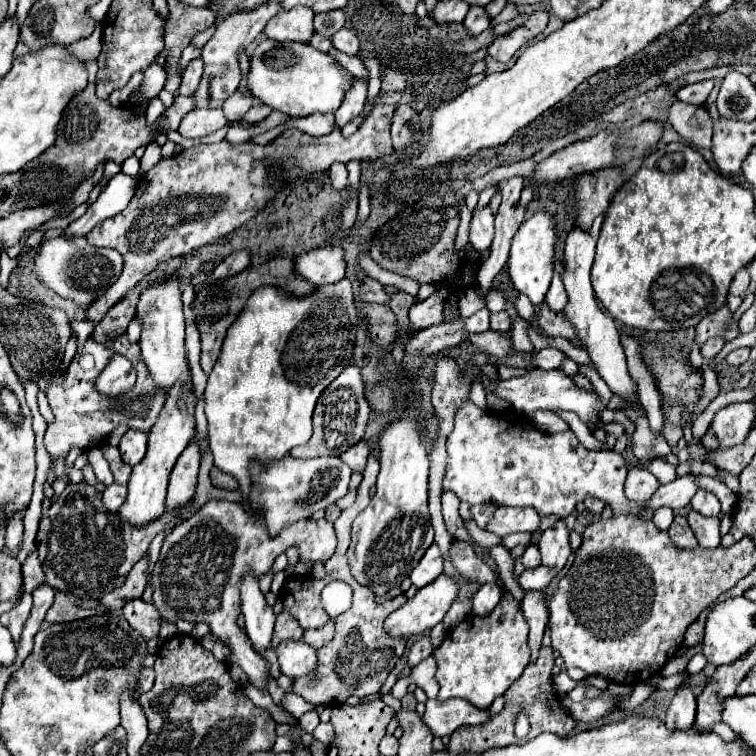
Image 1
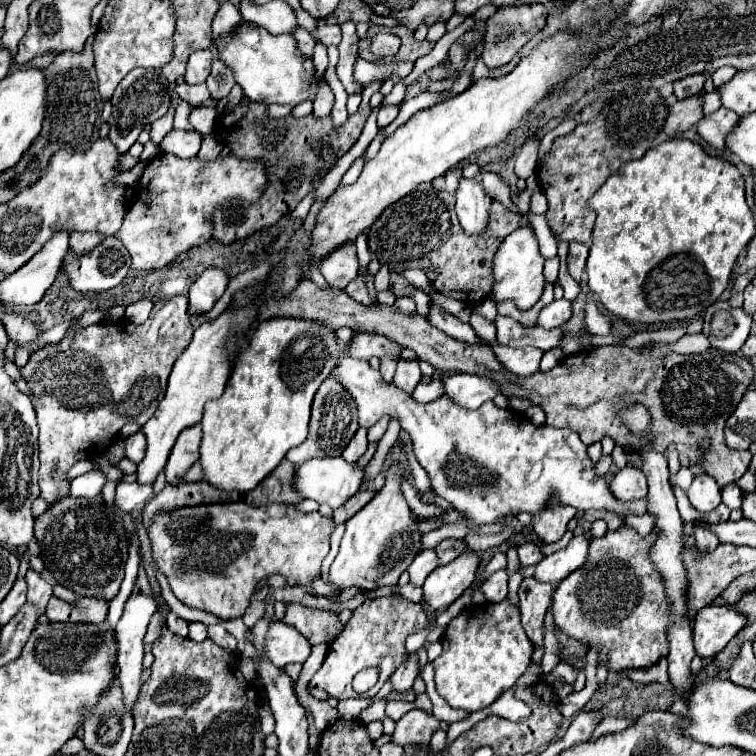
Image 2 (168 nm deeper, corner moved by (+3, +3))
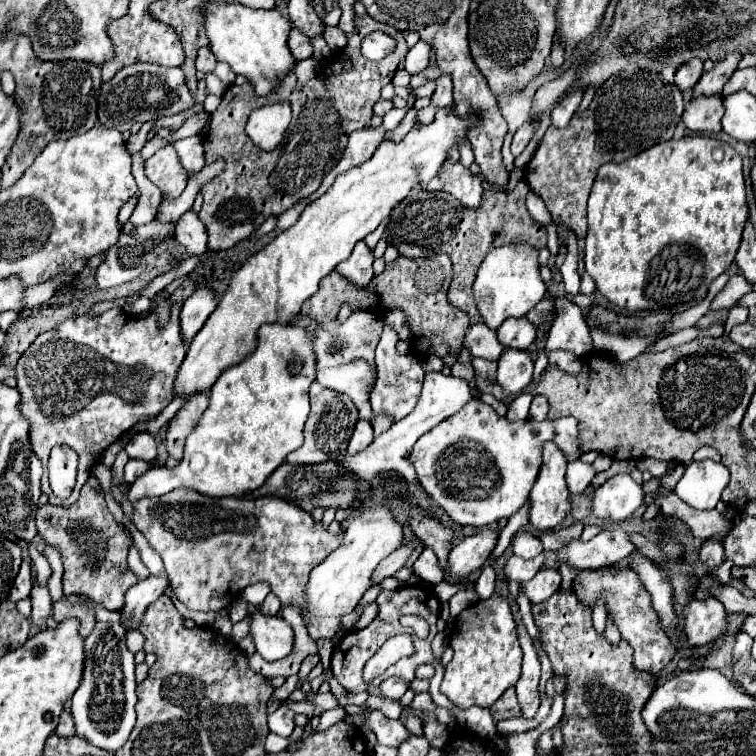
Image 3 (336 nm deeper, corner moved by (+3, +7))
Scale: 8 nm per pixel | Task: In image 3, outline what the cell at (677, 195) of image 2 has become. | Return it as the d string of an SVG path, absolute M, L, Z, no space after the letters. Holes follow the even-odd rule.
M684 136L680 140L668 140L662 144L656 144L620 164L604 164L598 170L596 182L590 192L588 200L588 234L584 240L584 262L586 262L586 272L594 278L598 292L608 298L612 304L618 308L626 308L630 312L638 310L660 310L660 308L670 308L682 302L698 302L704 300L708 294L710 284L730 268L734 262L734 256L740 246L740 236L744 230L744 224L748 220L748 204L746 204L746 192L744 192L744 176L742 176L742 158L738 152L716 138L708 136Z

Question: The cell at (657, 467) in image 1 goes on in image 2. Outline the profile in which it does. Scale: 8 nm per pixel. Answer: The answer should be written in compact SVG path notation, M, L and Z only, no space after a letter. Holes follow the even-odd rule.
M680 468L680 472L678 472L676 476L670 476L670 482L672 482L674 486L680 486L682 490L686 490L686 488L690 486L692 478L694 478L694 474L690 472L690 468Z

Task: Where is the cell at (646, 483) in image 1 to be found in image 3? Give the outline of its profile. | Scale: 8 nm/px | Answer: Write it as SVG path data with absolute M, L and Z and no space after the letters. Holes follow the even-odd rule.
M628 472L606 480L592 498L592 514L602 520L622 522L644 504L644 488Z

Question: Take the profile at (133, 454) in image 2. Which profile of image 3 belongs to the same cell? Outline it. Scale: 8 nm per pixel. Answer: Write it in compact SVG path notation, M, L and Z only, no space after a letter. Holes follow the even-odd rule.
M138 432L130 438L130 442L124 448L130 458L138 460L154 460L156 458L156 442L148 432Z

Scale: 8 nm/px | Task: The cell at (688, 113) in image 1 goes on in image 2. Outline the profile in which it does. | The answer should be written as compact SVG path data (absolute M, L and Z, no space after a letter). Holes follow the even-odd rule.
M714 88L710 94L704 94L704 114L712 114L714 110L718 110L722 106L720 102L720 92Z

